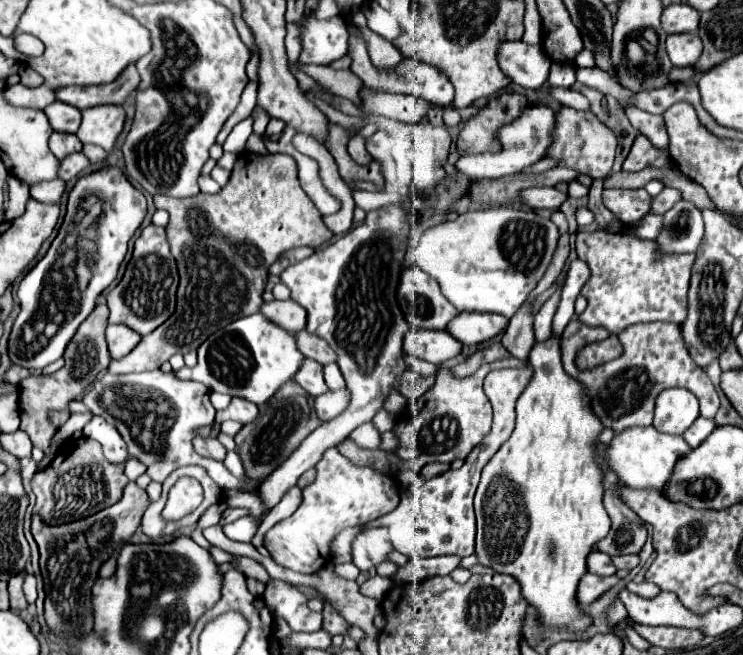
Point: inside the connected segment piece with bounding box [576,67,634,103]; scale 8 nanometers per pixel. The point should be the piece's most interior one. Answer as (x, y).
(593, 77)

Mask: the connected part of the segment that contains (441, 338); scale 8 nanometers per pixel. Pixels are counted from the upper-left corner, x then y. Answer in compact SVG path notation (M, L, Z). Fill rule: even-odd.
M412 329L404 337L404 349L424 361L440 365L462 353L462 343L448 335L448 331Z

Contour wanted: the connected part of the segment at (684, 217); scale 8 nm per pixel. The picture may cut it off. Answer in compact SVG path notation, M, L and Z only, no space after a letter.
M680 201L664 213L664 231L656 237L664 253L694 253L702 241L702 213L694 203Z

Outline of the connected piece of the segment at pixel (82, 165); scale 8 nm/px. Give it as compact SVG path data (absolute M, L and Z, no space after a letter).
M72 153L72 155L68 155L68 157L62 161L60 171L58 171L58 177L64 179L64 181L70 181L70 179L82 175L90 165L92 165L92 163L90 163L90 159L88 159L84 153Z

